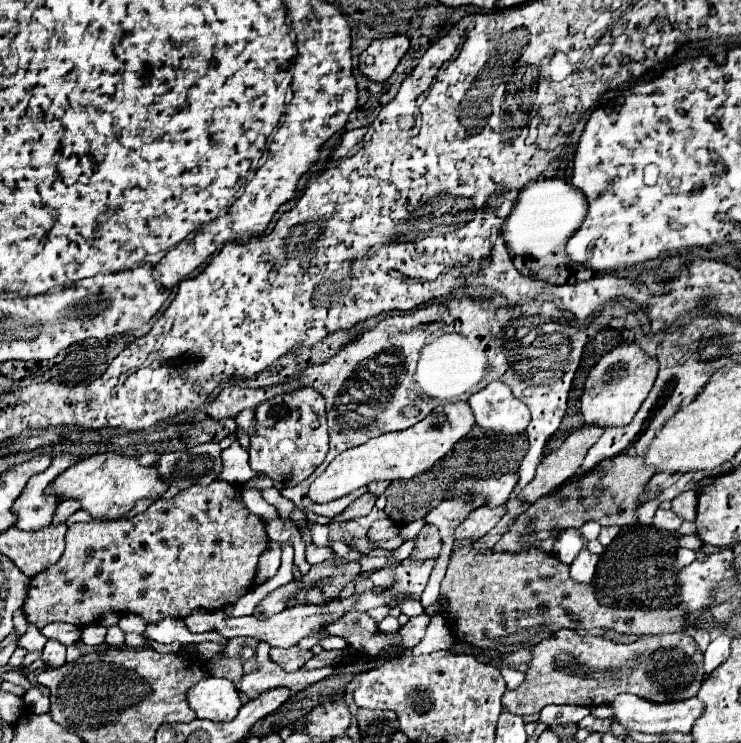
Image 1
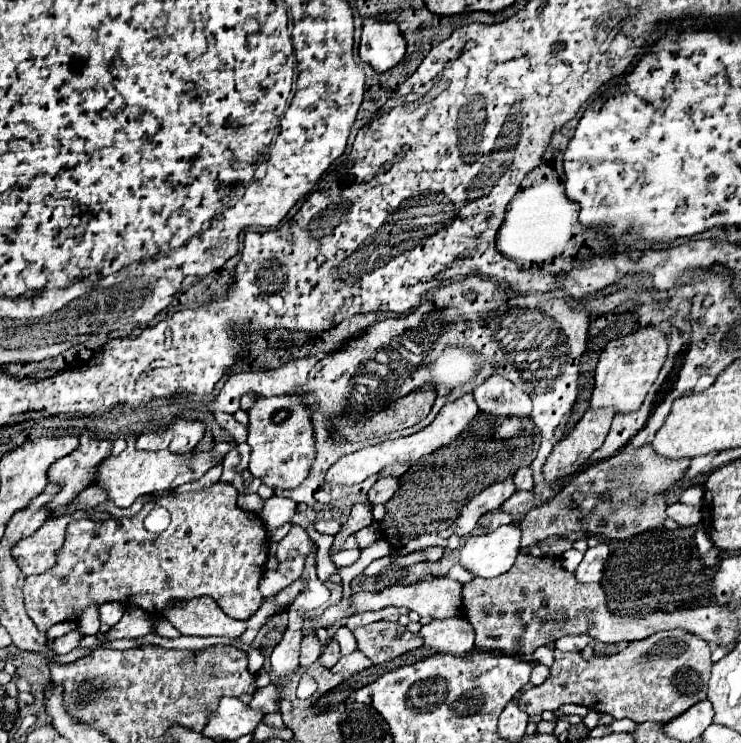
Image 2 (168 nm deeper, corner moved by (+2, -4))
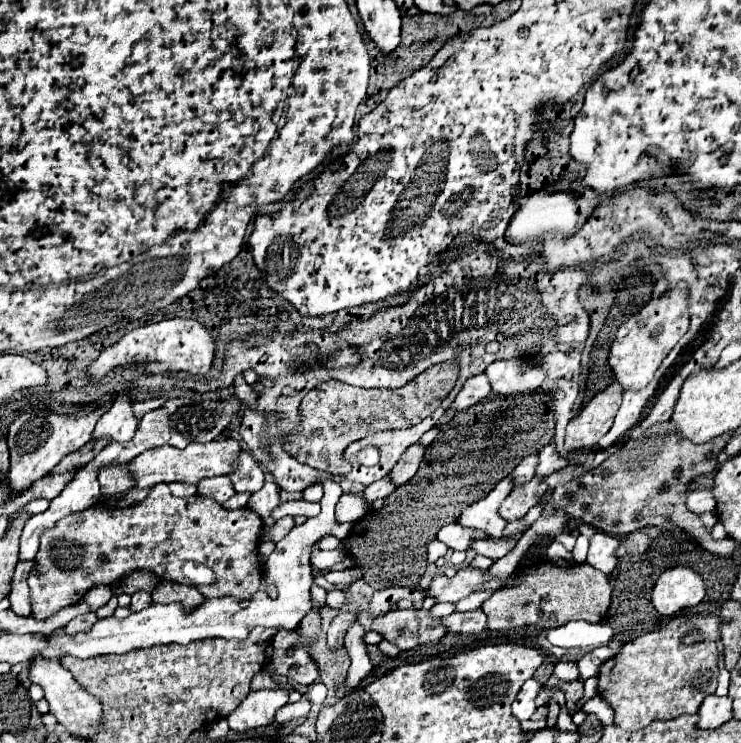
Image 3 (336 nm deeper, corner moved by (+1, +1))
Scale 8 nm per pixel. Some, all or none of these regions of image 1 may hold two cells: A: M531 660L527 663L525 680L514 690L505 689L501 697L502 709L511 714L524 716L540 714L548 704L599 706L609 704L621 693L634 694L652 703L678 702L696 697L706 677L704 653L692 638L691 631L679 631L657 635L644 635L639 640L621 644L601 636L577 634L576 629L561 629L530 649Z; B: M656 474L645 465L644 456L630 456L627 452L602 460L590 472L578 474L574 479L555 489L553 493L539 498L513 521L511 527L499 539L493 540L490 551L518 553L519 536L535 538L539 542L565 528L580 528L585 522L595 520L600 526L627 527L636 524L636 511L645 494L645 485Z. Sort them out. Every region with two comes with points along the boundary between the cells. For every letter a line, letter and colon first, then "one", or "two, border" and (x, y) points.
A: one
B: one

